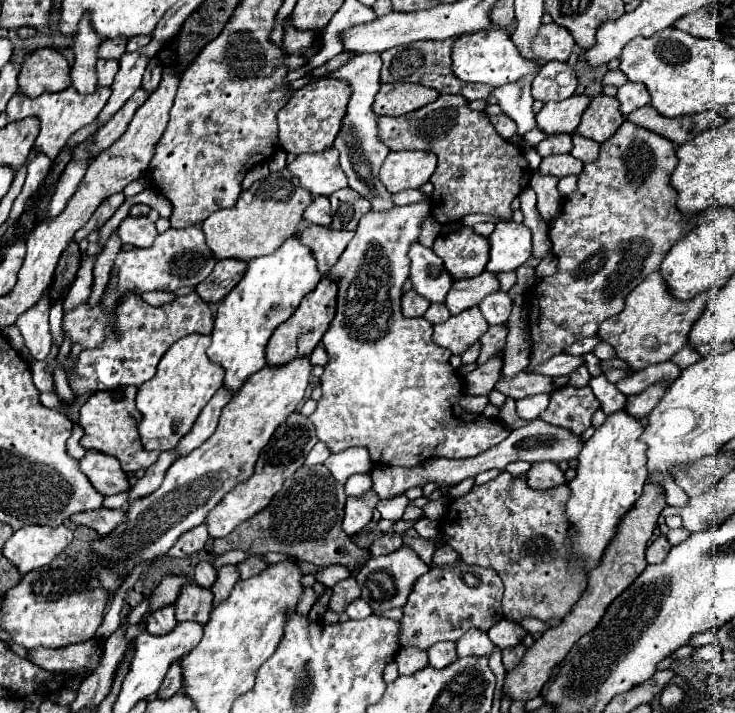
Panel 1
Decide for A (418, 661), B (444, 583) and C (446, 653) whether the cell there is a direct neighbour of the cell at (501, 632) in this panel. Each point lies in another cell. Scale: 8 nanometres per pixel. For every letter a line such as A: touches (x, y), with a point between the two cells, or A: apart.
A: apart
B: touches (495, 623)
C: apart

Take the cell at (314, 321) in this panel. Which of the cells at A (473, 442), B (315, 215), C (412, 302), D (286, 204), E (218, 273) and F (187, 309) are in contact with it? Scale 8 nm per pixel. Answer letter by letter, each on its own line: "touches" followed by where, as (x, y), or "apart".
A: touches (335, 304)
B: apart
C: apart
D: apart
E: apart
F: apart

